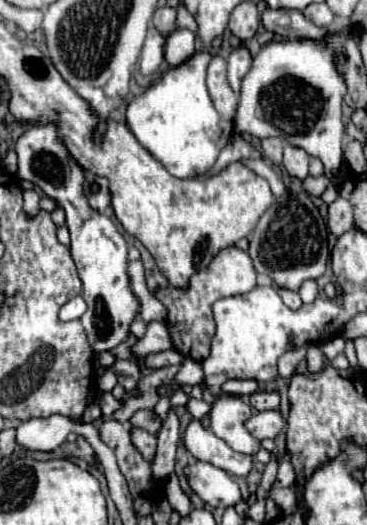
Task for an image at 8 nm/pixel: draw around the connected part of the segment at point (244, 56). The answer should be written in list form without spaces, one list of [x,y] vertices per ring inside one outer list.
[[[235,48],[229,56],[229,66],[227,66],[227,78],[229,78],[229,84],[233,88],[235,94],[239,94],[239,88],[241,88],[241,80],[243,76],[249,72],[251,68],[251,52],[247,48]]]

